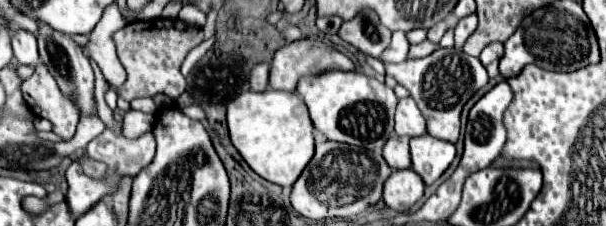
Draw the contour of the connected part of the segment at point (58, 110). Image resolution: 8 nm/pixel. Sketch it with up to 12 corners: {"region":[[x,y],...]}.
{"region":[[45,65],[21,85],[37,117],[63,141],[75,135],[79,109],[59,93]]}

